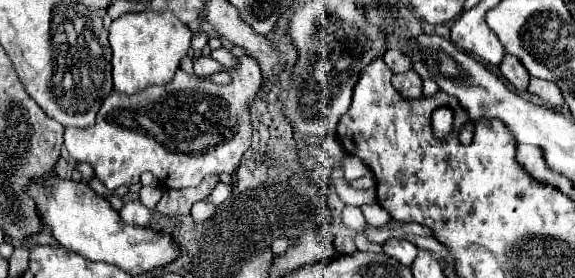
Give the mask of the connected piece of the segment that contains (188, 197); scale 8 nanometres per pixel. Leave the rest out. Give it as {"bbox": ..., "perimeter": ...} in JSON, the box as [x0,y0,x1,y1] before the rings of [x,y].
{"bbox":[156,176,218,216],"perimeter":[[[208,176],[200,182],[200,186],[196,188],[186,188],[186,190],[168,190],[164,192],[162,200],[158,202],[156,210],[160,214],[166,214],[166,216],[184,216],[184,214],[190,214],[190,208],[192,204],[204,200],[210,196],[210,192],[214,190],[214,186],[218,184],[218,176]]]}

